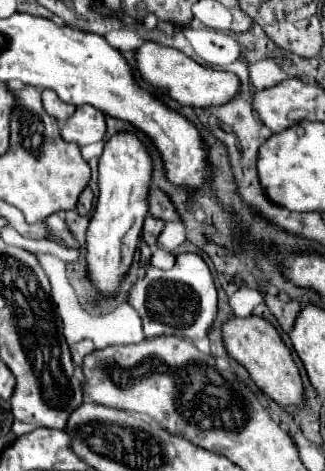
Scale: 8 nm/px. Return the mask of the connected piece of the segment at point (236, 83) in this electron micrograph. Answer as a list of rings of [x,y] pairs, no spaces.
[[[145,42],[135,52],[135,58],[137,58],[137,68],[139,68],[141,78],[147,80],[151,86],[159,88],[161,92],[165,92],[169,98],[173,98],[181,106],[193,106],[193,108],[223,106],[223,104],[231,102],[231,98],[241,88],[241,80],[235,74],[205,68],[205,66],[197,64],[195,60],[191,60],[189,56],[185,56],[183,52],[155,44],[155,42]]]

